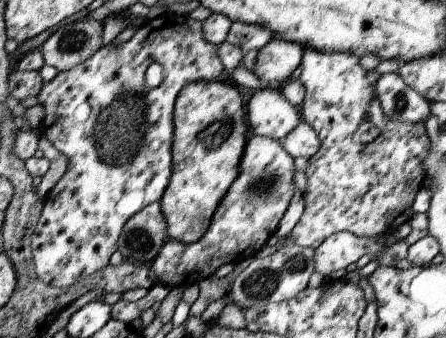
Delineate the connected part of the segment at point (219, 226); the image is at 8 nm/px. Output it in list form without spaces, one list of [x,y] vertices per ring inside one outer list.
[[[254,135],[246,142],[238,177],[215,209],[207,232],[197,242],[188,245],[168,238],[150,264],[159,284],[186,288],[213,277],[221,265],[240,265],[255,258],[267,239],[275,234],[279,220],[289,208],[293,192],[298,192],[293,182],[294,170],[297,169],[293,157],[283,148],[281,141]]]

